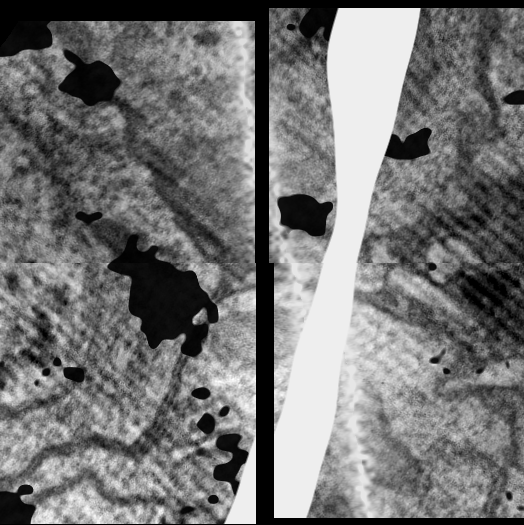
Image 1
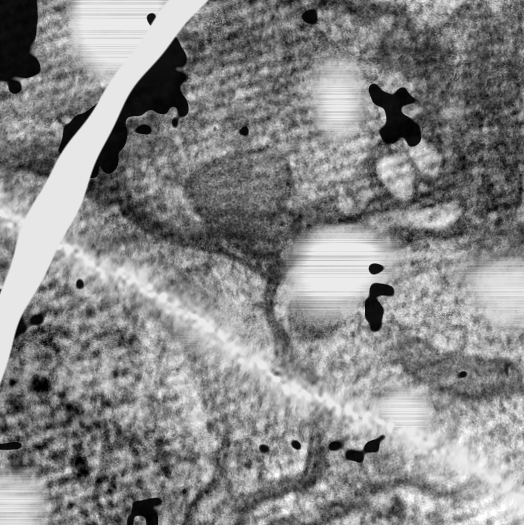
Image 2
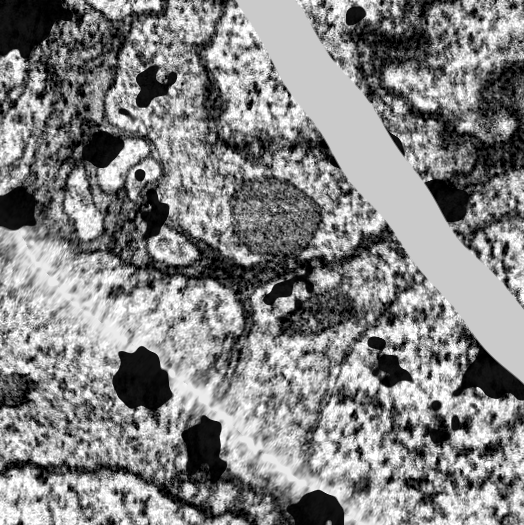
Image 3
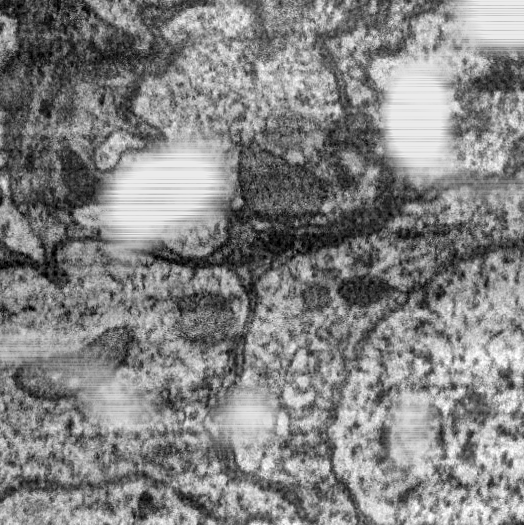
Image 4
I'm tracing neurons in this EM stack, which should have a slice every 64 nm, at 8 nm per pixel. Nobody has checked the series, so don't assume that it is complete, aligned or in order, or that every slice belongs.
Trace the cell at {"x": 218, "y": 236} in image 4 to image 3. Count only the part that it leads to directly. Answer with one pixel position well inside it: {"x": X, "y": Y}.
{"x": 164, "y": 245}

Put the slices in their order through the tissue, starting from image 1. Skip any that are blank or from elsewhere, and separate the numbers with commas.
1, 4, 2, 3

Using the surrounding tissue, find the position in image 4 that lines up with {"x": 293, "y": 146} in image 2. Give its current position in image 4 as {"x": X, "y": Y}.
{"x": 234, "y": 144}

